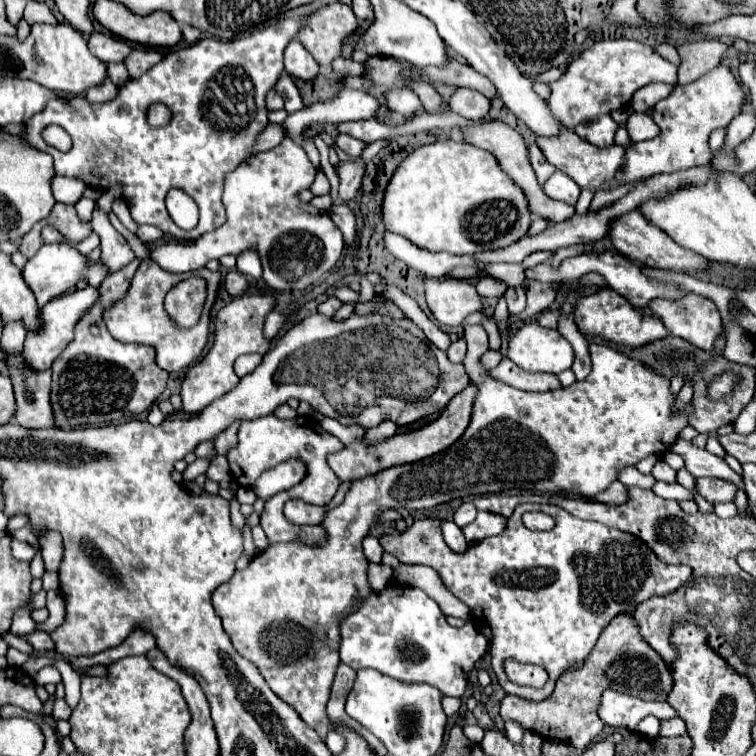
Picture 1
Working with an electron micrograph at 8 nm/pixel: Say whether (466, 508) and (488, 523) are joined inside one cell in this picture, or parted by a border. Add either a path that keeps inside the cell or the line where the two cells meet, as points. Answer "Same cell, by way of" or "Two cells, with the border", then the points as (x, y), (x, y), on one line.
Two cells, with the border (461, 528), (463, 528), (465, 525), (471, 524), (476, 519), (478, 511)

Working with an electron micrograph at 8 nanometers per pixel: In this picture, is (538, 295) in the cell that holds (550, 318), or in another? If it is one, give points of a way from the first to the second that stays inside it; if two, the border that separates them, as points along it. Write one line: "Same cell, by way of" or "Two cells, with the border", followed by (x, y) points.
Two cells, with the border (535, 320), (539, 313), (542, 313), (543, 311), (550, 309)

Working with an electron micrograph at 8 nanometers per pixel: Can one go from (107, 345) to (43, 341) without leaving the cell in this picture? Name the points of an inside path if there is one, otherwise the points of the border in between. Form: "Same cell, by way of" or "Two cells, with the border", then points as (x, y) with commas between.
Two cells, with the border (52, 370), (53, 363), (59, 358), (63, 349), (74, 339), (74, 328), (78, 320), (98, 302), (98, 288)

